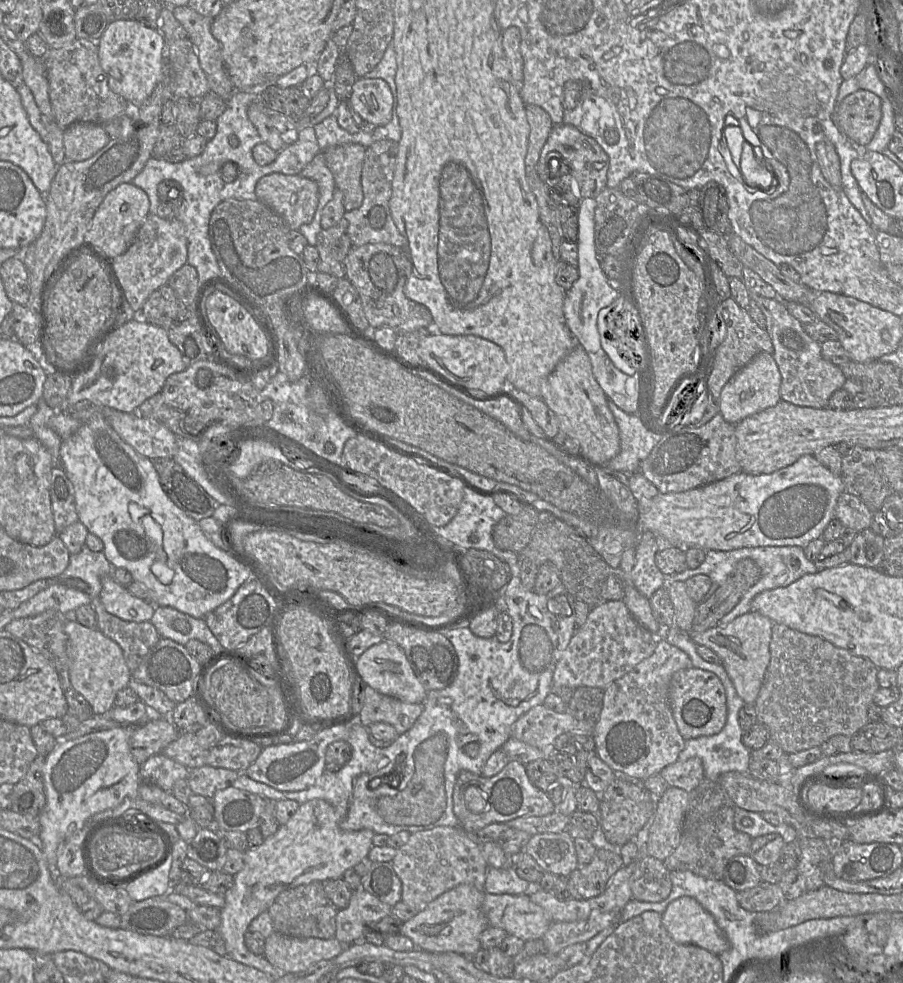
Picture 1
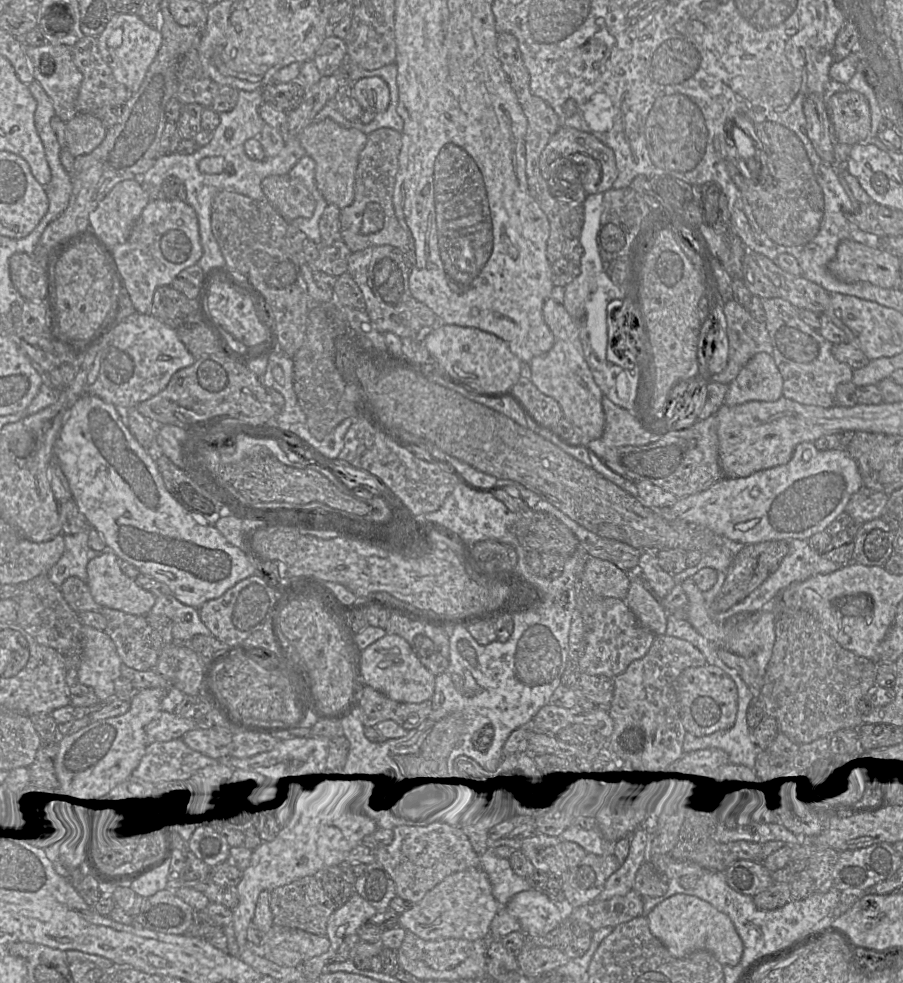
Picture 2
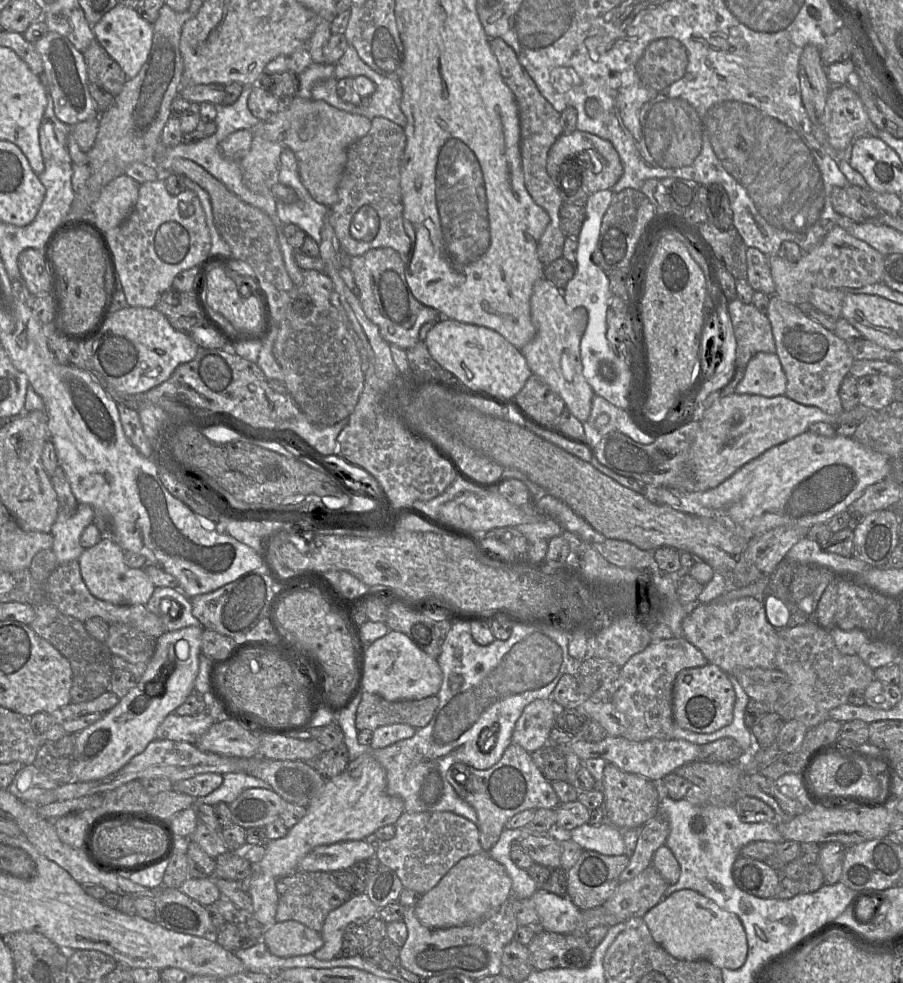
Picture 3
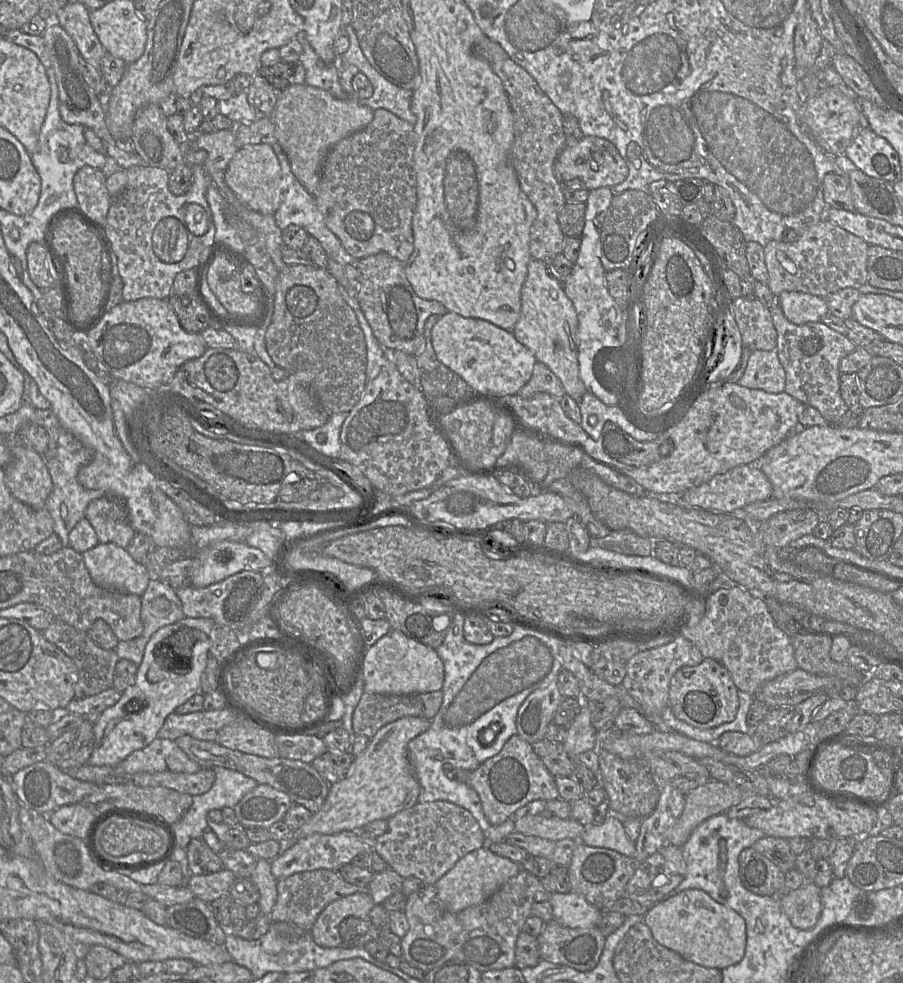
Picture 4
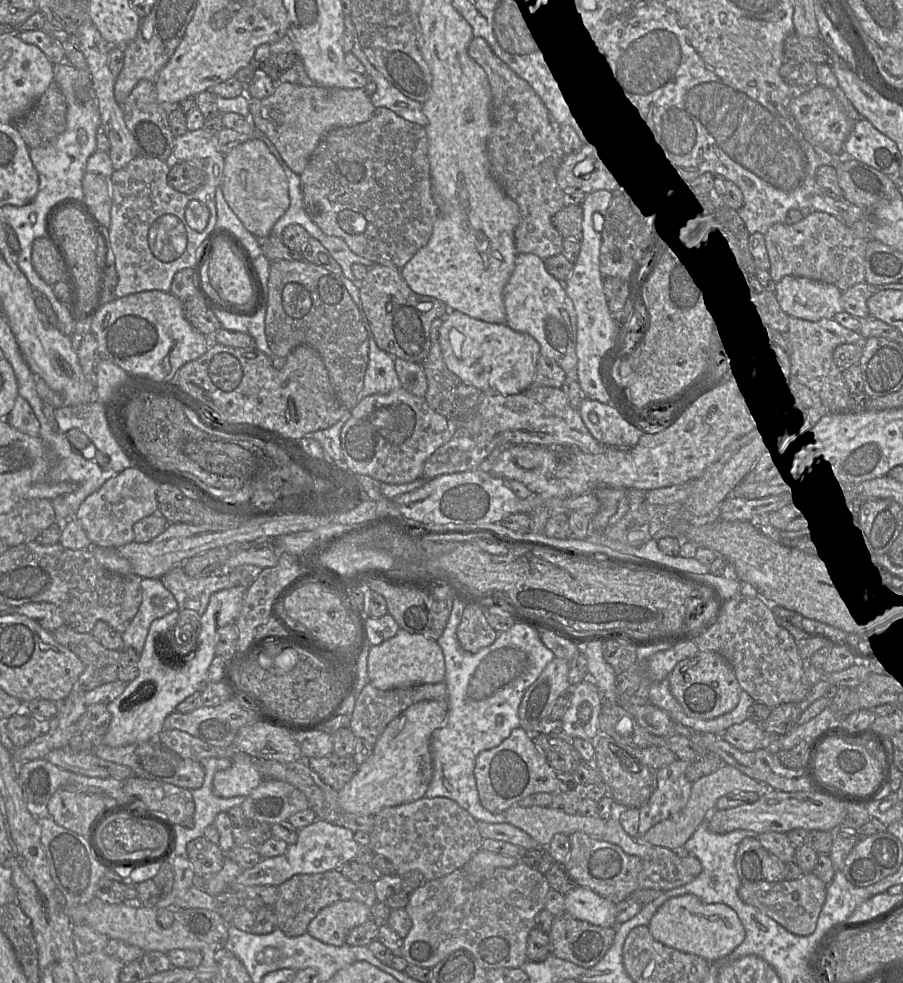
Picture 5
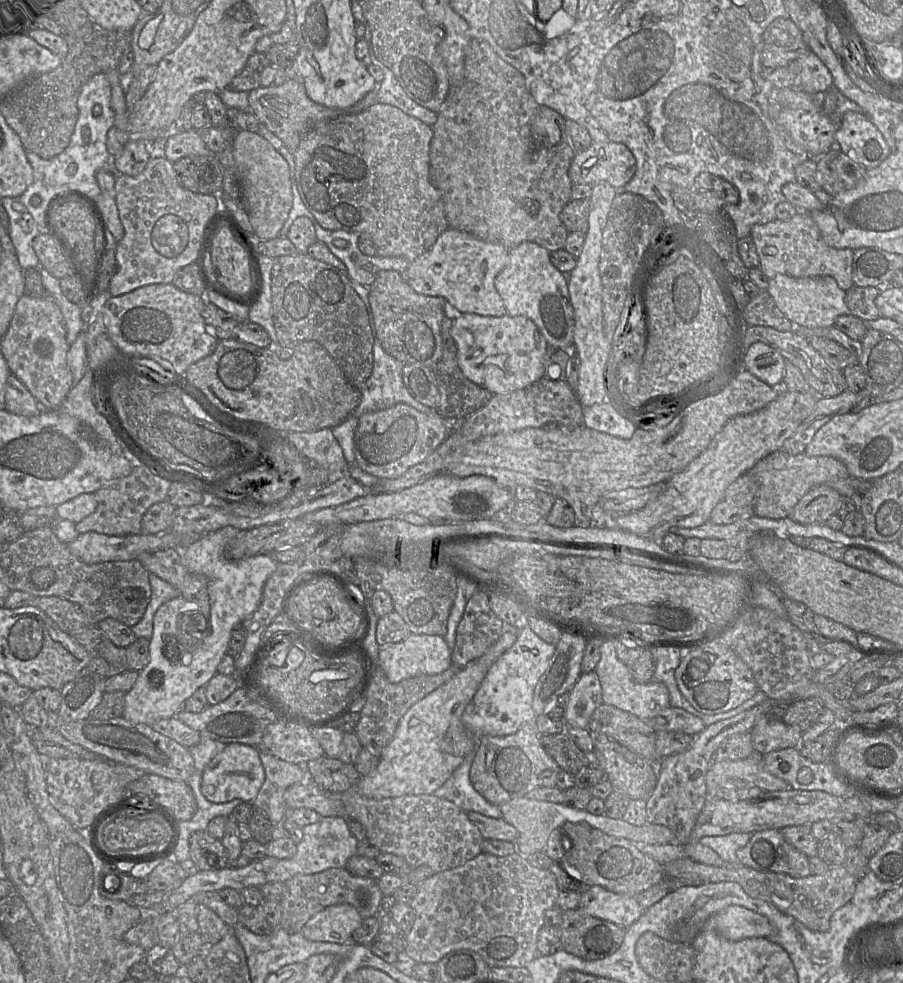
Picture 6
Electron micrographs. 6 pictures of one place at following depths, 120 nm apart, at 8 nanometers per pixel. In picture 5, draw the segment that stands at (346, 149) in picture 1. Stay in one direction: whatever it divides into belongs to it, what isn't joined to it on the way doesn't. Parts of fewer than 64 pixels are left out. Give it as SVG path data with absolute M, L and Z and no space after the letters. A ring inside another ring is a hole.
M277 82L272 95L249 100L249 119L255 129L275 145L288 167L300 175L321 138L333 129L368 121L375 107L364 88L305 87L298 83Z

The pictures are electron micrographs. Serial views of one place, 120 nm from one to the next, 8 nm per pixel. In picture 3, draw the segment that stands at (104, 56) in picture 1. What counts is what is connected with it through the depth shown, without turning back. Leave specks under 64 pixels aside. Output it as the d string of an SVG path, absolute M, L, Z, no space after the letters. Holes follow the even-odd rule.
M117 4L93 26L96 40L119 64L128 79L134 78L146 62L153 40L153 26L136 9Z

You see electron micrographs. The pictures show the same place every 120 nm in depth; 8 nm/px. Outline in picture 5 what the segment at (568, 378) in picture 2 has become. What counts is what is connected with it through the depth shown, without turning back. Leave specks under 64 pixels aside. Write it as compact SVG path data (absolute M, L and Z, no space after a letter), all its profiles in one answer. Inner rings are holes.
M517 254L514 270L504 287L503 302L506 324L514 331L529 334L540 345L540 354L555 361L566 373L566 377L578 380L576 355L576 312L572 300L565 291L563 282L552 276L545 262L534 254Z

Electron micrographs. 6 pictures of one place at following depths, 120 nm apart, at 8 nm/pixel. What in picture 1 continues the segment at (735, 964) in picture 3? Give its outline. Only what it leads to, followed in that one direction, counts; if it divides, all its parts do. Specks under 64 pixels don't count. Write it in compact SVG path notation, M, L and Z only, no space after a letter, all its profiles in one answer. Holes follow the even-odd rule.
M692 897L672 901L661 915L670 937L679 944L693 944L719 955L730 947L714 917Z

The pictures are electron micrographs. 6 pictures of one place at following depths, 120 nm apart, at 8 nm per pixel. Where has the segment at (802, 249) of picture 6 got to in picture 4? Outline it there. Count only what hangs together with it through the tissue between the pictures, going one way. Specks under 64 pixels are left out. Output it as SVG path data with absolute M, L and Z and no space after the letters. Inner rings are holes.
M823 220L799 234L796 241L770 241L764 246L767 287L778 297L782 292L801 292L822 298L844 288L867 284L867 244L841 227Z

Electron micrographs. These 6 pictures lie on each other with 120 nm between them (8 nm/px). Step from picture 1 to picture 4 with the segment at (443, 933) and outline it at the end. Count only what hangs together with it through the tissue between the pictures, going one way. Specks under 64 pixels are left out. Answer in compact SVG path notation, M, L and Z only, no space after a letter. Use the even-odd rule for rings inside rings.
M482 846L459 859L448 872L433 884L436 889L437 901L442 909L451 913L479 905L499 890L507 880L515 876L520 869L520 864L493 853L487 846Z

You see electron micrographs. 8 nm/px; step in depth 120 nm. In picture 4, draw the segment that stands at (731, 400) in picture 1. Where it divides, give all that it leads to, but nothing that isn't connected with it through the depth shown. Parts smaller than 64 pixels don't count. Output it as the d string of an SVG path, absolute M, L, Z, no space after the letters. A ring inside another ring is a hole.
M754 350L751 351L746 369L737 383L750 389L777 394L785 390L785 381L785 370L776 350Z

